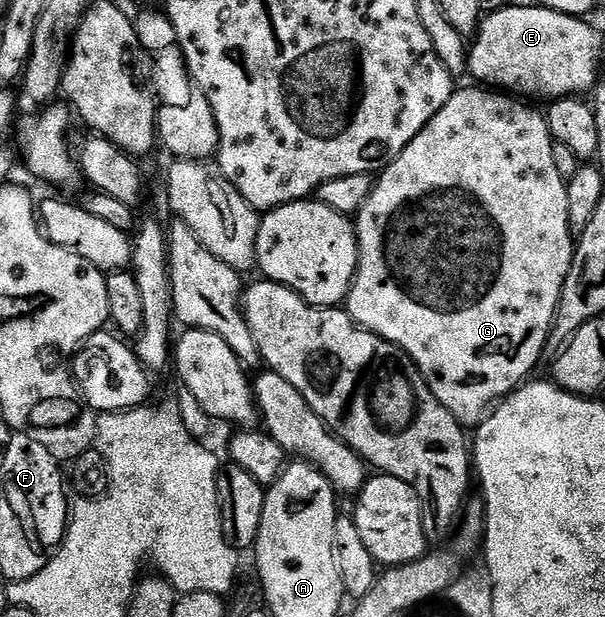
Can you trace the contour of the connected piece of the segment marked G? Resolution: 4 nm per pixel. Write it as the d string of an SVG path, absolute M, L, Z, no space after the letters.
M489 87L473 88L477 89L458 88L454 91L449 102L439 111L439 115L435 115L435 119L431 119L431 123L427 123L427 127L423 127L423 131L419 135L415 135L415 139L411 139L409 146L395 160L389 162L384 169L380 170L373 190L369 192L369 198L365 200L363 207L355 215L355 228L357 231L357 274L353 277L353 286L350 287L347 298L347 311L353 317L353 320L364 327L364 329L369 329L375 335L387 339L392 345L398 345L417 364L417 369L423 375L427 387L431 387L435 399L439 399L439 403L443 403L443 407L447 407L449 414L462 427L476 426L496 406L498 401L508 397L514 389L518 388L530 376L528 373L540 363L541 357L544 358L546 356L545 345L549 342L549 333L553 330L553 320L555 320L559 295L563 291L563 283L567 279L567 271L571 267L573 246L575 244L575 234L569 229L569 220L567 219L567 183L559 175L559 171L555 171L555 159L553 158L553 146L555 142L553 136L549 134L549 122L546 114L542 110L540 113L539 110L532 109L529 106L532 104L526 103L516 96L506 95L504 92L494 91Z

